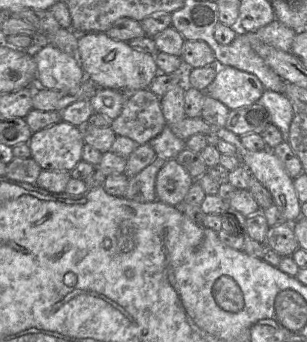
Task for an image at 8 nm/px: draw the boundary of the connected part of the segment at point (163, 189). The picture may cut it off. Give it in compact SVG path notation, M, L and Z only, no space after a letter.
M176 158L168 159L156 178L157 200L177 207L185 200L194 181Z

